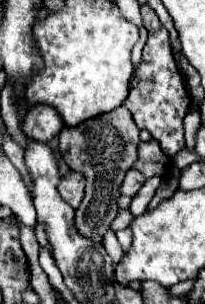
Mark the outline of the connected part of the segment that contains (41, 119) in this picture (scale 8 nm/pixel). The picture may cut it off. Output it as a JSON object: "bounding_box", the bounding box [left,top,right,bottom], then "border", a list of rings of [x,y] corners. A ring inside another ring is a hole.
{"bounding_box":[23,104,63,142],"border":[[[35,104],[31,114],[27,114],[27,122],[23,122],[23,134],[27,138],[35,138],[37,142],[49,142],[63,128],[61,114],[47,104]]]}

